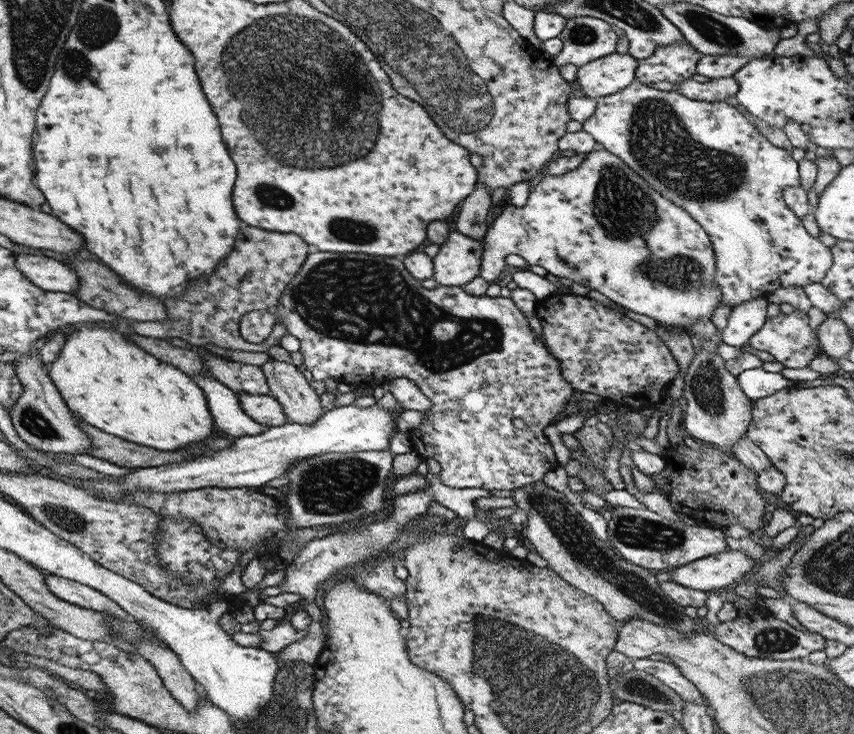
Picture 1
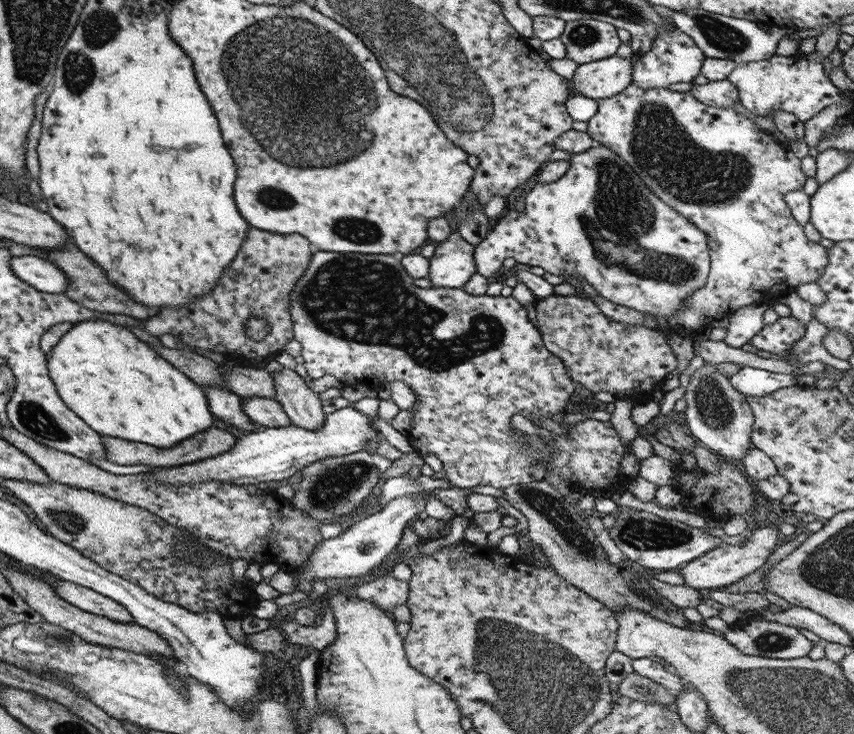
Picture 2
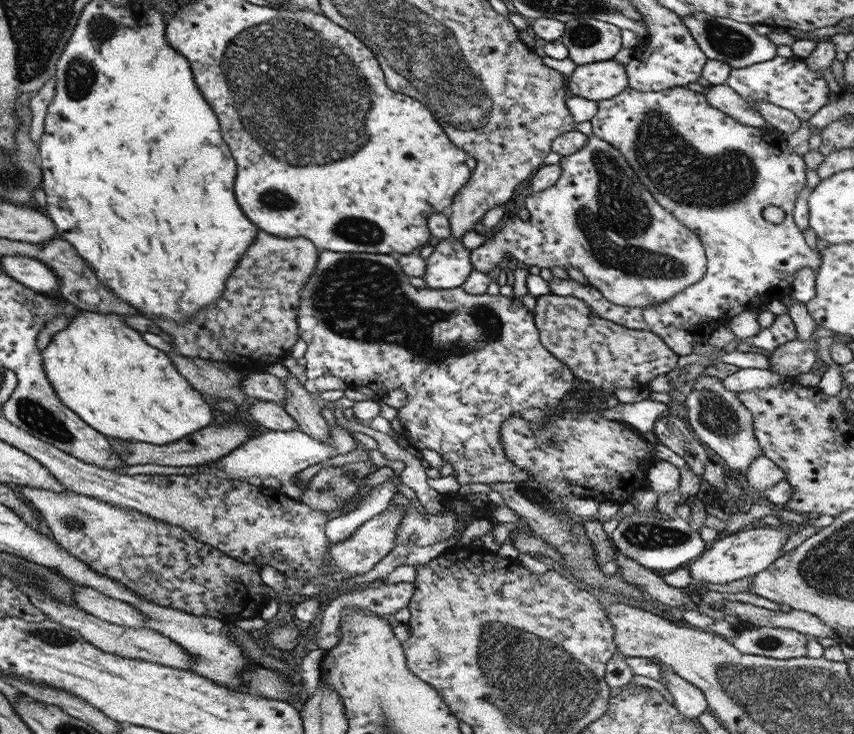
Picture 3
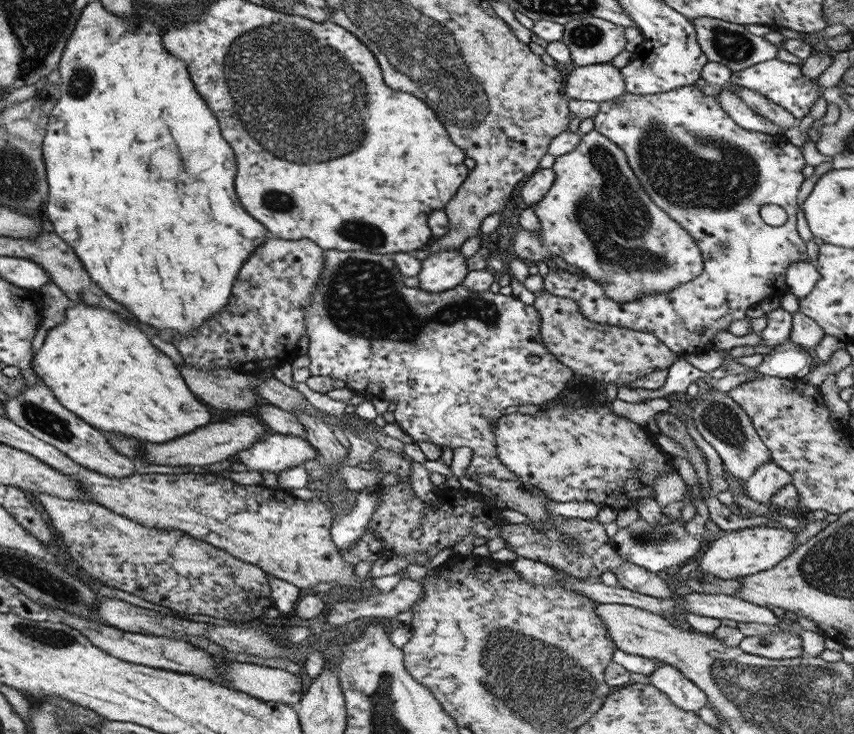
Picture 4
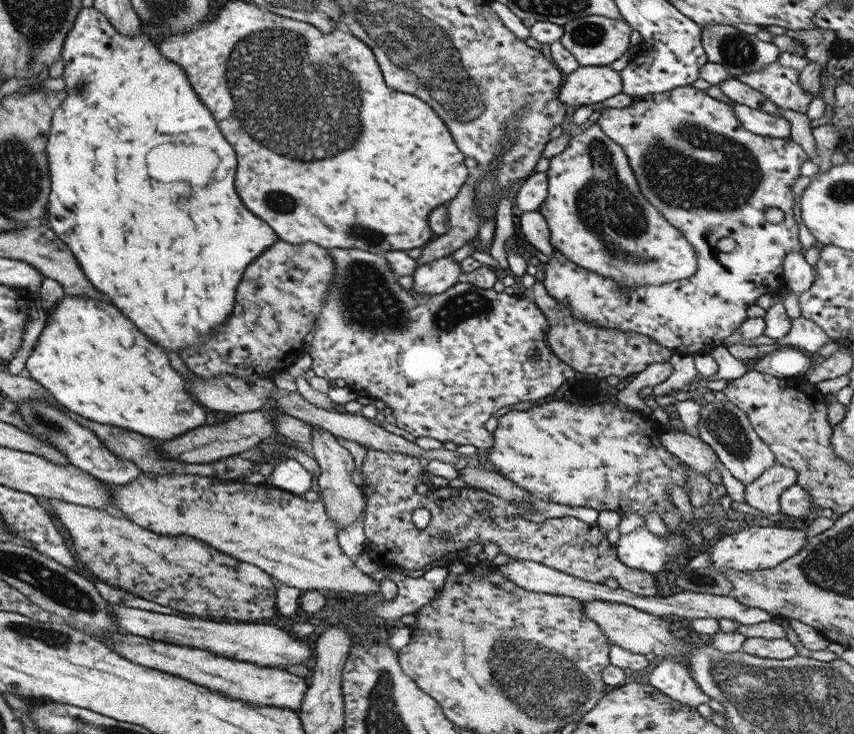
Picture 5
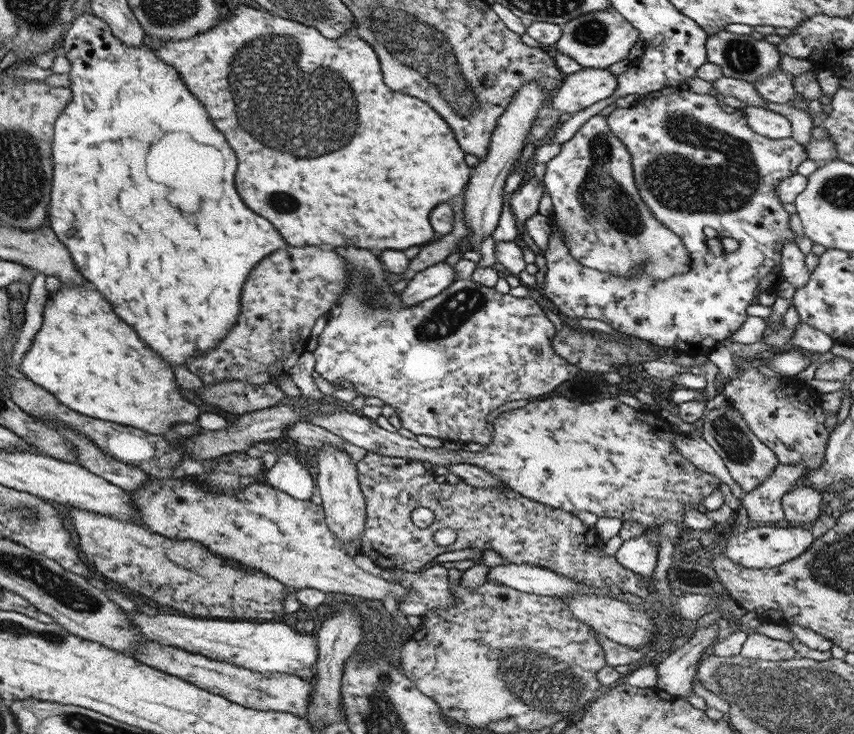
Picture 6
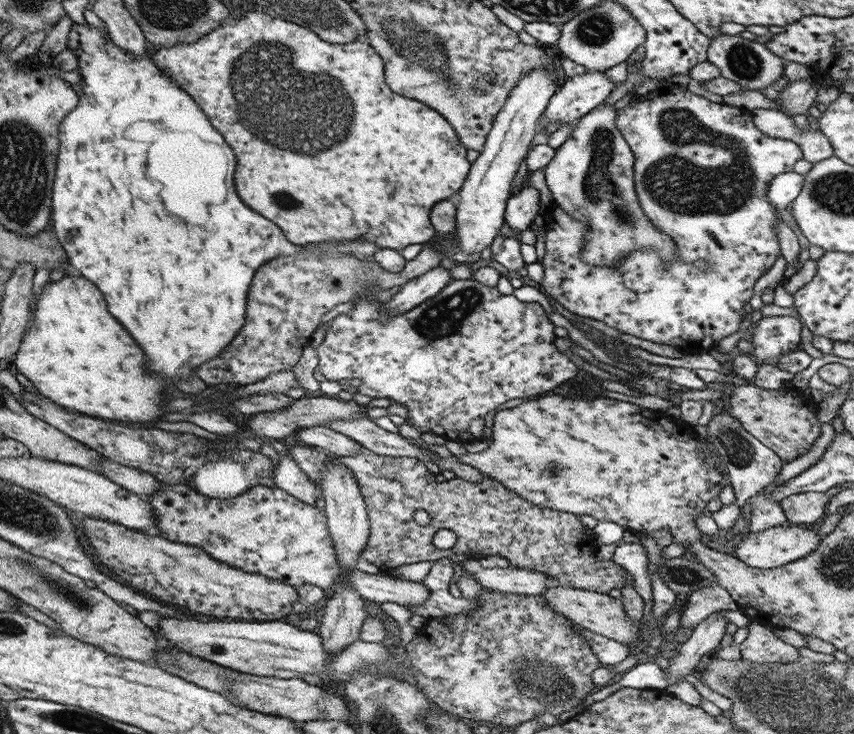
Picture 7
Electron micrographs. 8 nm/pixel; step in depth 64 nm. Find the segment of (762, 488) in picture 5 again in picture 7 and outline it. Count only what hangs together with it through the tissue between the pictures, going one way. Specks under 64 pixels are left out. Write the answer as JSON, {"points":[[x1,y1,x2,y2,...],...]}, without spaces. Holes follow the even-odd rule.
{"points":[[823,423,820,426,820,433,814,440,810,450,786,462,768,488,760,490,755,496,750,496,747,502,752,506,750,519,748,520,749,533,759,533,761,530,787,524,785,515,778,505,779,502,772,500,770,494,782,482,797,476,797,474,809,468,816,460,819,460,819,457,825,452,826,446,835,438,835,435,835,428,831,427,829,423]]}

